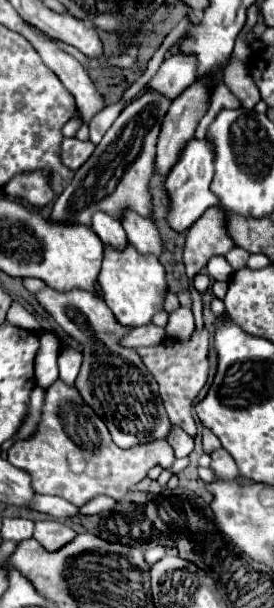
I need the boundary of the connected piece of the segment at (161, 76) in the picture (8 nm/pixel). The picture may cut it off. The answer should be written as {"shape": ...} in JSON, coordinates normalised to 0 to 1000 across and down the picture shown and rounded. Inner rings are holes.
{"shape":[[[631,90],[595,100],[573,123],[544,133],[544,146],[588,150],[639,163],[675,143],[690,143],[719,127],[719,94],[704,90]]]}

